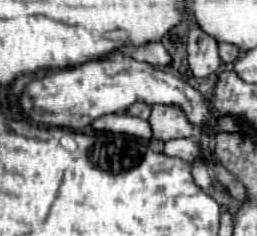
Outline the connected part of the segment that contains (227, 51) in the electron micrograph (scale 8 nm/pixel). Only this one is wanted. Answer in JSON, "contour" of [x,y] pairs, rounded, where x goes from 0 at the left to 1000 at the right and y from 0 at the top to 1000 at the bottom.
{"contour":[[[852,186],[852,237],[875,271],[899,271],[930,246],[930,212],[922,195],[891,195],[891,186]]]}

